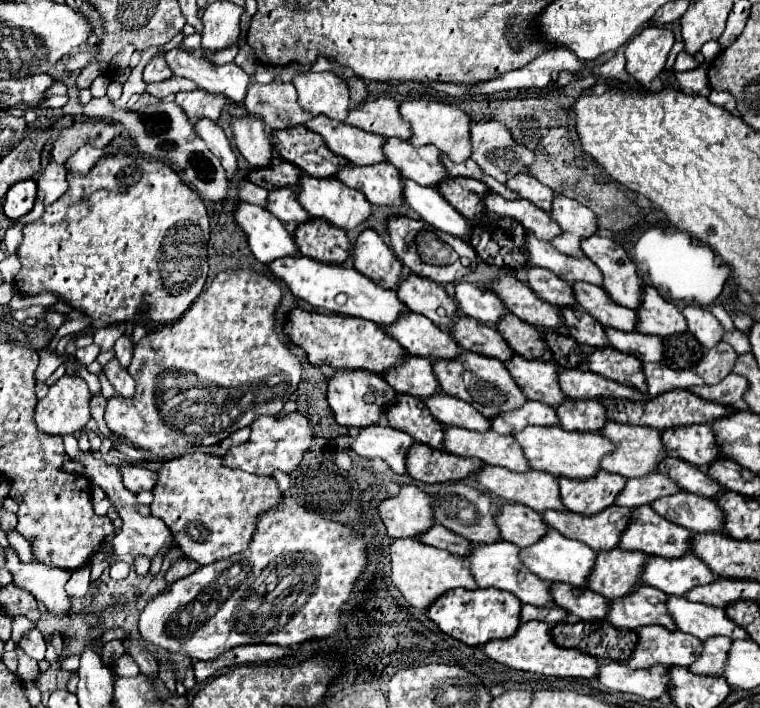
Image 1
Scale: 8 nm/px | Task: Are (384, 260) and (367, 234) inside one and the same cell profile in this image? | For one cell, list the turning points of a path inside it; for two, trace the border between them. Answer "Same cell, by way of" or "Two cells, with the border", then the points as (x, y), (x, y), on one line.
Same cell, by way of (384, 254)

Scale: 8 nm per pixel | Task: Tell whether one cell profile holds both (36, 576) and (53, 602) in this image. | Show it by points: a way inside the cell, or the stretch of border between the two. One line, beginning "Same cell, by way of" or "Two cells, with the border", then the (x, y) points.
Same cell, by way of (43, 589)

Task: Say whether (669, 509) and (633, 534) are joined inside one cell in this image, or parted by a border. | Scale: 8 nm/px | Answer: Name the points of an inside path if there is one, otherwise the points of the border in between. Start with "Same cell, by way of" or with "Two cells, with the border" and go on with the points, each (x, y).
Two cells, with the border (650, 505), (664, 519), (692, 530), (693, 533)

